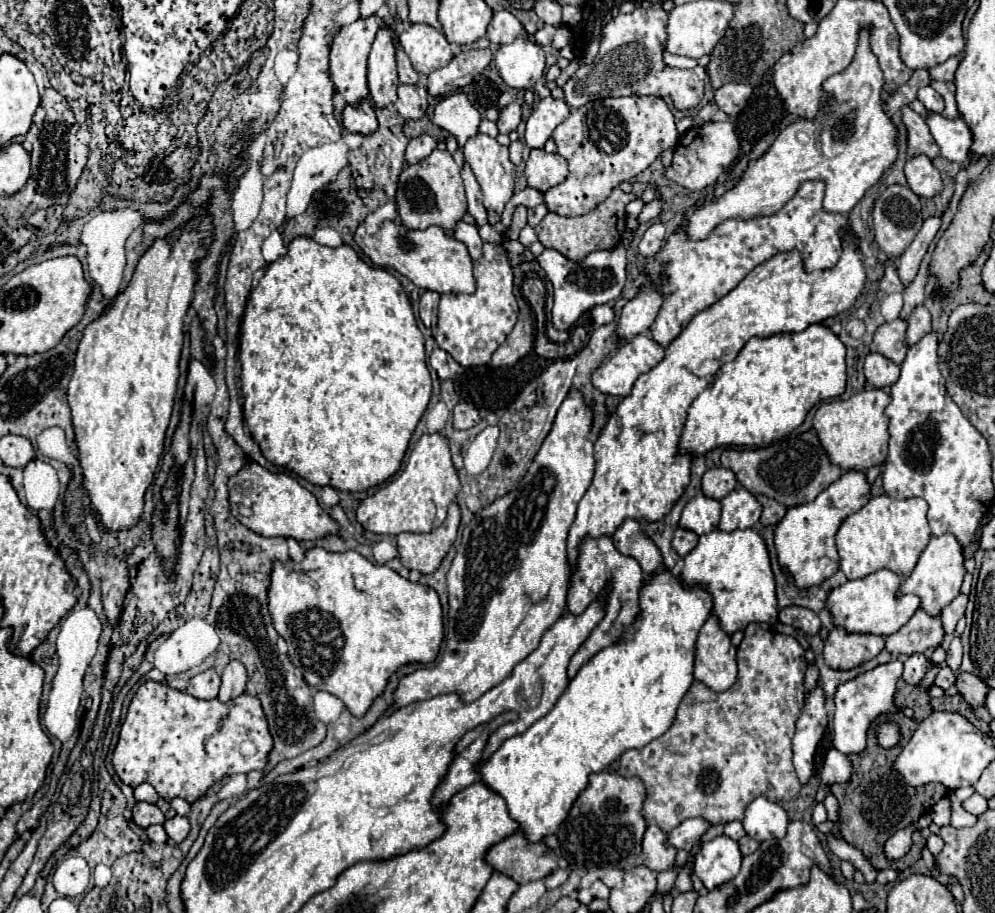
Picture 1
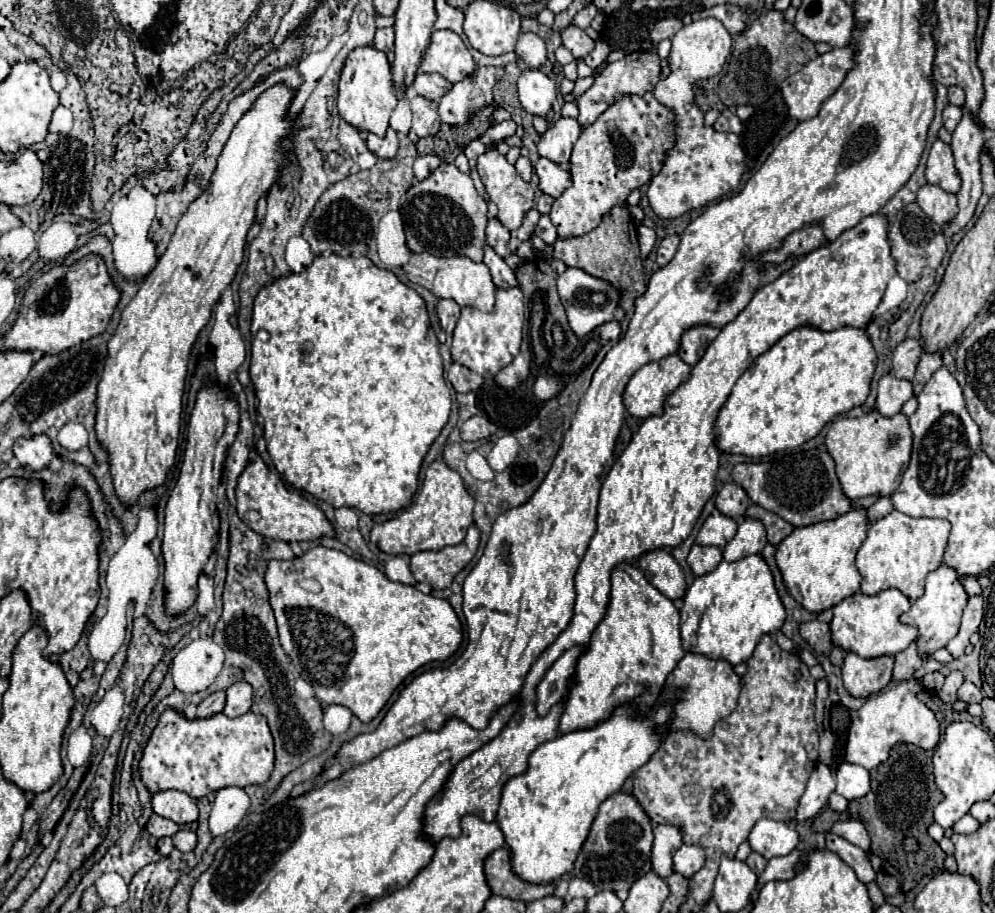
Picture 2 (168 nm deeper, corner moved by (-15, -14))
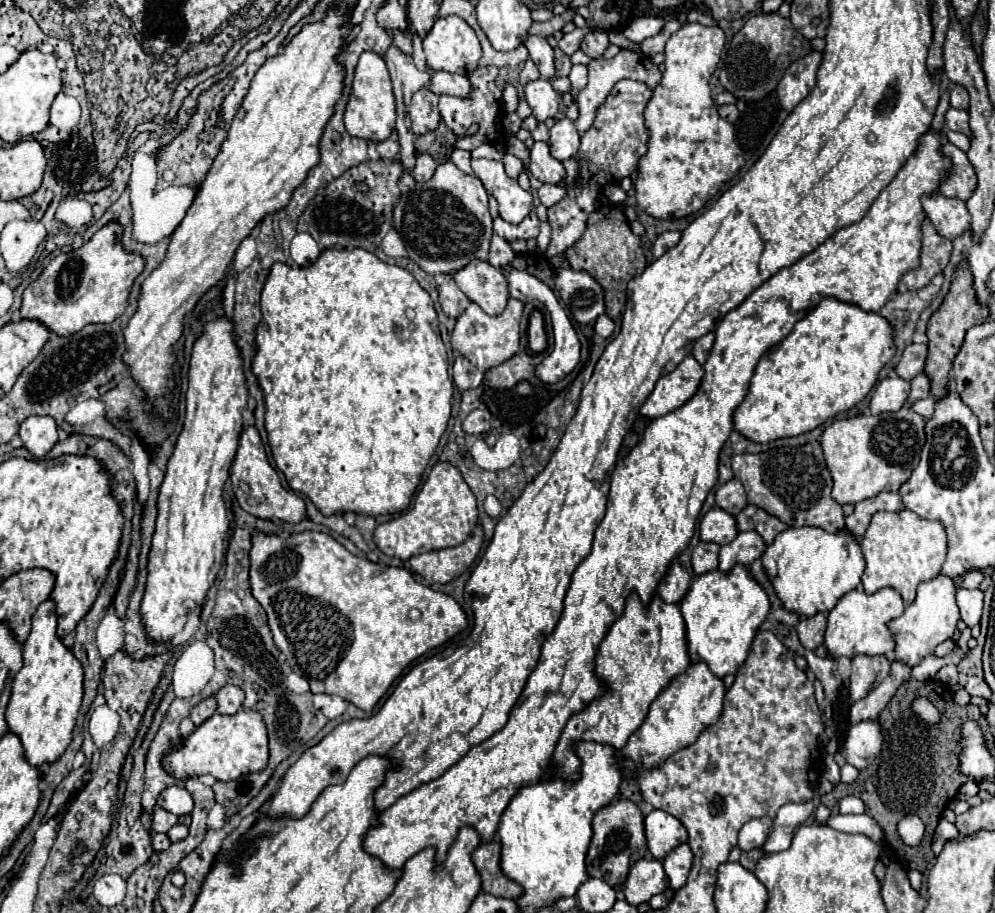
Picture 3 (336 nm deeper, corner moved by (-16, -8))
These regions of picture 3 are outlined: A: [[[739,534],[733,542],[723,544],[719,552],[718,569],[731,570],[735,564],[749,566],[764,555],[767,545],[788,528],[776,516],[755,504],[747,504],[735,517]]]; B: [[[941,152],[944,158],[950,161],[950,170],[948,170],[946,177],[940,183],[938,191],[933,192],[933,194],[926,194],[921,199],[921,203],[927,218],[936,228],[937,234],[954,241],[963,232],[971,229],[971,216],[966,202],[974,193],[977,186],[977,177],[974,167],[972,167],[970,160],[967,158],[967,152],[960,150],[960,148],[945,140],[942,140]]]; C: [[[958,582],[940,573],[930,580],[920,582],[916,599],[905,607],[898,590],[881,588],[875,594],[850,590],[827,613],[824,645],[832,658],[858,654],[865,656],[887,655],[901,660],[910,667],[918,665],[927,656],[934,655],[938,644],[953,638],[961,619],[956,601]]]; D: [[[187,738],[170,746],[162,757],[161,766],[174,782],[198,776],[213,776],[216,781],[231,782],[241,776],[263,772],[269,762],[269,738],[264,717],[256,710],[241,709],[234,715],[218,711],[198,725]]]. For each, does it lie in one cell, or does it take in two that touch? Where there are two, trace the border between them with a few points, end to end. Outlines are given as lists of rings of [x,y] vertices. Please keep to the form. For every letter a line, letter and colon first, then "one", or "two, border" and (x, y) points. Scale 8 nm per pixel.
A: two, border (739, 531), (753, 529), (766, 545)
B: two, border (938, 191), (947, 197), (957, 197), (965, 202)
C: two, border (905, 607), (902, 613), (887, 625), (894, 638), (891, 655)
D: one

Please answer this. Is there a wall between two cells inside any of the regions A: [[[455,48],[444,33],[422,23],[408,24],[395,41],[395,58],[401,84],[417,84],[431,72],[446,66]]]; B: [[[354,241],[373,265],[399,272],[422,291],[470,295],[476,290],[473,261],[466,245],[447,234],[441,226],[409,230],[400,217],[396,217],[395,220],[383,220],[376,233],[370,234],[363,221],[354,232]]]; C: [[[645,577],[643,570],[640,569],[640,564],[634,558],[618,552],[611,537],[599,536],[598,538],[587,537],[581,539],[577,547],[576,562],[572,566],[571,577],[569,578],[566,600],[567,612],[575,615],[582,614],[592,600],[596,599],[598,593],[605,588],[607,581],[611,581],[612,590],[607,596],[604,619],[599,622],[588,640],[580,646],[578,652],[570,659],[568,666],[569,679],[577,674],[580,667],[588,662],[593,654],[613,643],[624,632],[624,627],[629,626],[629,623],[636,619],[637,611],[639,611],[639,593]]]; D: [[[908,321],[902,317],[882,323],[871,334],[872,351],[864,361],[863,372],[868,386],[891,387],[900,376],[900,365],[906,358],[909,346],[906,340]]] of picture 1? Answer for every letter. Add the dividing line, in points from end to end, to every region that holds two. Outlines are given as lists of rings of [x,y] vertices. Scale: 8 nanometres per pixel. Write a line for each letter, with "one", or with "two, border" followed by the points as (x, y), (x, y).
A: two, border (396, 41), (409, 58), (413, 69), (420, 78)
B: one
C: one
D: two, border (873, 349), (886, 356), (899, 365)

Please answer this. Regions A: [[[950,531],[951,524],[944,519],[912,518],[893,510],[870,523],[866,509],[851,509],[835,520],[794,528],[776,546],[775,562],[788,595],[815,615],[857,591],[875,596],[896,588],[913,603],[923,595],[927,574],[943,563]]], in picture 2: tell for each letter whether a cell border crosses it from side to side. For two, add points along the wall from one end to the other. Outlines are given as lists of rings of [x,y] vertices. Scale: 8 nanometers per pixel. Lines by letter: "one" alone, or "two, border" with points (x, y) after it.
A: two, border (870, 523), (866, 530), (865, 539), (855, 554), (855, 565), (861, 577), (860, 590)

